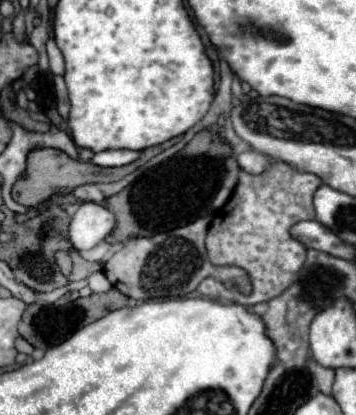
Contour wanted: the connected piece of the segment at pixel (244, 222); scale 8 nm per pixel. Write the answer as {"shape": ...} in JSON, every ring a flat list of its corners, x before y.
{"shape":[[276,162,270,170,258,176,240,170,238,184,230,200,222,206,222,210,210,224,206,236,206,250,214,266,238,266,246,270,252,292,242,294,236,286,226,288,216,278,204,278,196,290,202,296,238,302,244,306,254,306,258,302,280,296,296,280,298,270,302,268,306,258,304,244,290,236,290,228,296,222,314,218,312,198,320,184,322,180,316,174,298,172,284,162]]}

